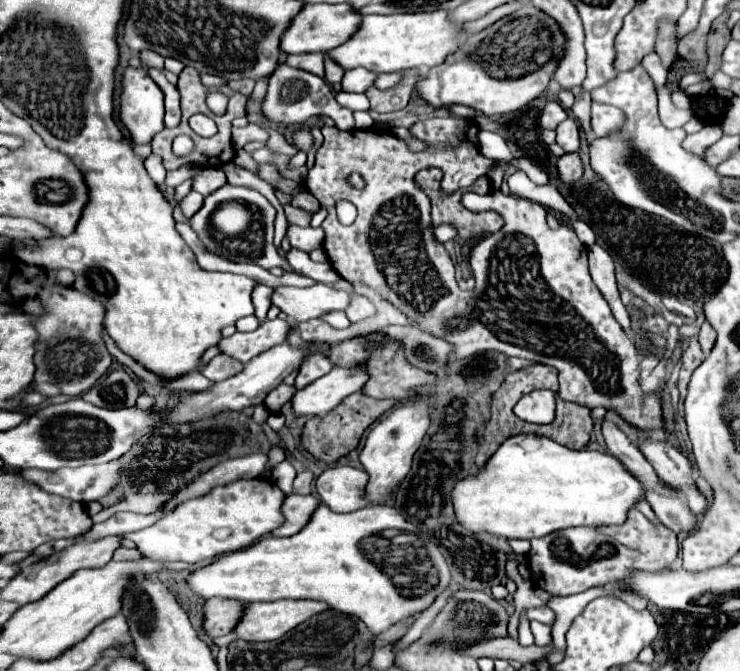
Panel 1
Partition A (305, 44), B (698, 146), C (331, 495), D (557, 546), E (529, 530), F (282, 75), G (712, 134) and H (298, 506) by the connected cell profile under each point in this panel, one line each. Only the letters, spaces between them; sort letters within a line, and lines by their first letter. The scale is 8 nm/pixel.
A
B G
C
D
E
F
H

